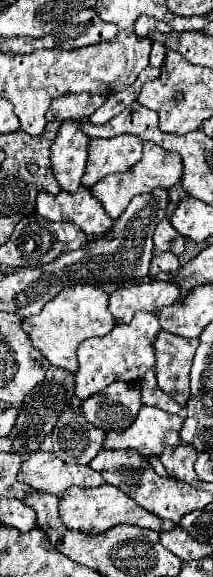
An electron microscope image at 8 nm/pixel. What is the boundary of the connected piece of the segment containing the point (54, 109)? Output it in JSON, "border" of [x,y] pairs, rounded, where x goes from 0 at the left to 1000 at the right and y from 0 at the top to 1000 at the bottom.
{"border":[[[300,163],[282,170],[254,170],[225,194],[216,194],[216,208],[376,208],[394,201],[432,201],[479,180],[498,177],[488,166],[469,163]]]}

